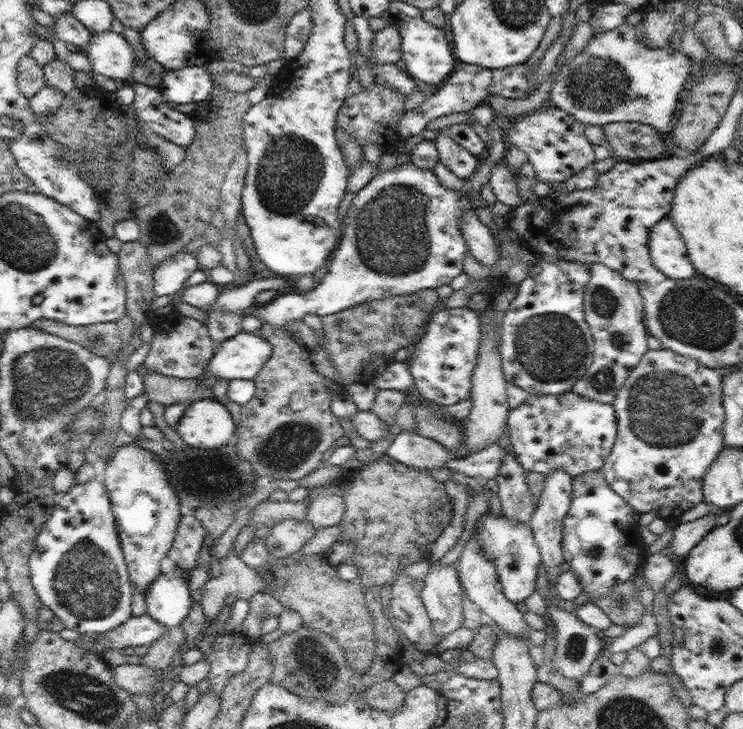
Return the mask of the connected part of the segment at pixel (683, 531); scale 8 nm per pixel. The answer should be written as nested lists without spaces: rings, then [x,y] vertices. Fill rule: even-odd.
[[[706,514],[694,522],[677,523],[673,533],[673,540],[670,544],[677,561],[682,561],[690,553],[690,550],[704,539],[716,525],[717,517],[714,514]]]

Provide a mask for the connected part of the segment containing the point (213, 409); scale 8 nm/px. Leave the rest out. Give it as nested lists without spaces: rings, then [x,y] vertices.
[[[216,398],[186,404],[176,429],[187,445],[196,448],[226,446],[237,430],[230,410]]]

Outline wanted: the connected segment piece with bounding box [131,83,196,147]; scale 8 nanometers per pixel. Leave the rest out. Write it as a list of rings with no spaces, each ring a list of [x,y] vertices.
[[[140,83],[132,87],[136,96],[131,108],[146,127],[178,146],[187,147],[194,141],[194,121],[167,104],[158,89]]]

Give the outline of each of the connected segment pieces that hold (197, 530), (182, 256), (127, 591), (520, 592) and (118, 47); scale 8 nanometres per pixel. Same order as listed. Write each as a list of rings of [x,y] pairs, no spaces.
[[[181,516],[175,540],[167,557],[186,572],[197,566],[200,551],[208,541],[206,530],[195,516]]]
[[[180,251],[168,257],[153,269],[154,292],[156,296],[172,296],[186,287],[186,280],[199,268],[195,253]]]
[[[92,479],[84,484],[72,485],[58,496],[52,515],[36,538],[35,548],[29,557],[29,571],[32,587],[41,604],[52,610],[65,628],[82,634],[107,633],[131,617],[134,587],[129,580],[112,513],[112,500],[104,482]]]
[[[484,514],[477,526],[477,542],[480,551],[494,564],[499,582],[506,598],[512,603],[526,601],[536,590],[536,575],[541,565],[541,555],[536,545],[532,528],[515,522],[503,514]]]
[[[113,31],[93,34],[84,54],[95,73],[119,84],[129,83],[134,71],[135,55],[122,34]]]

